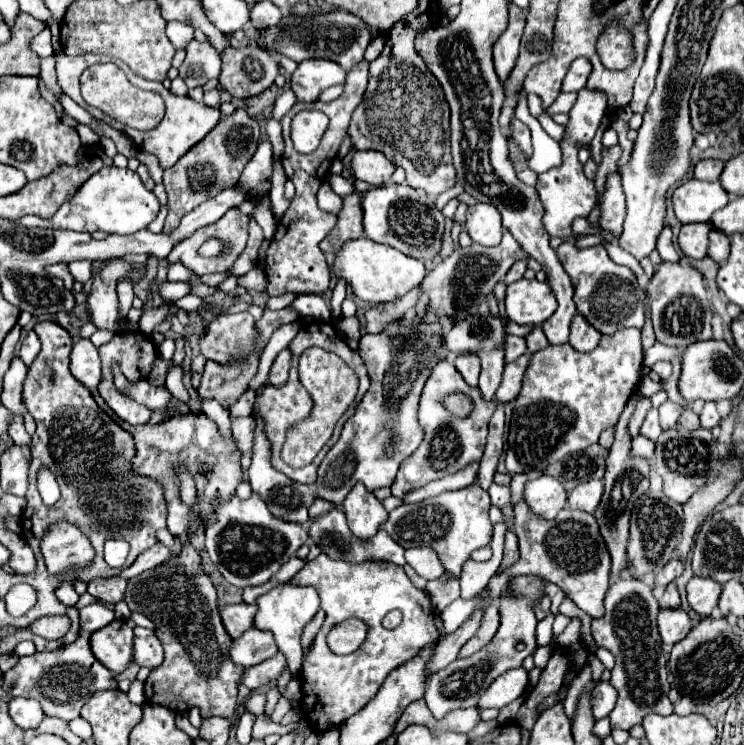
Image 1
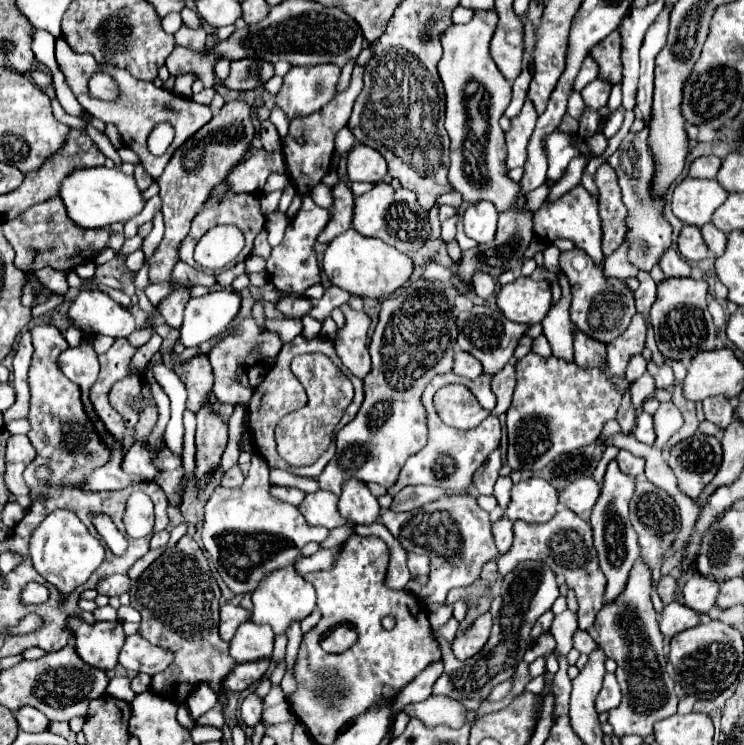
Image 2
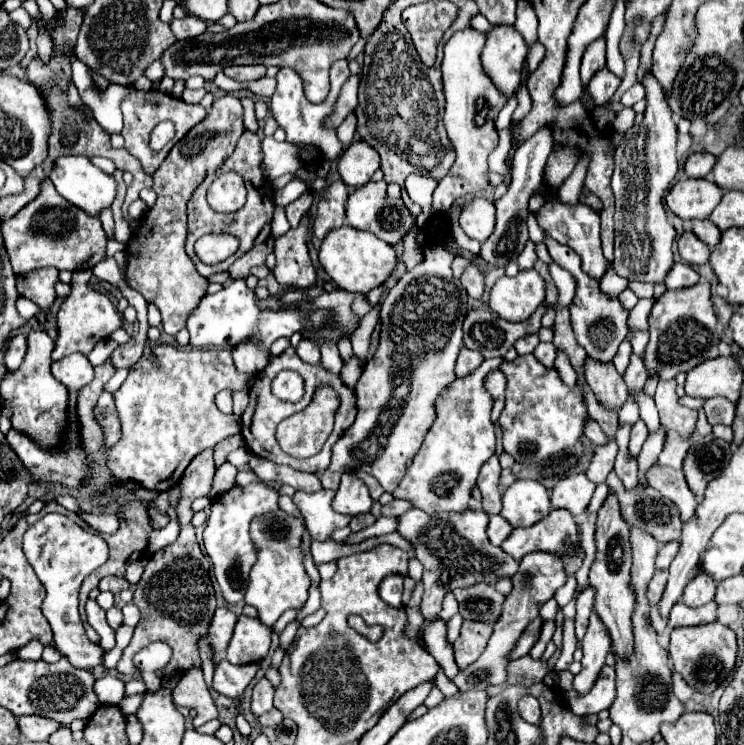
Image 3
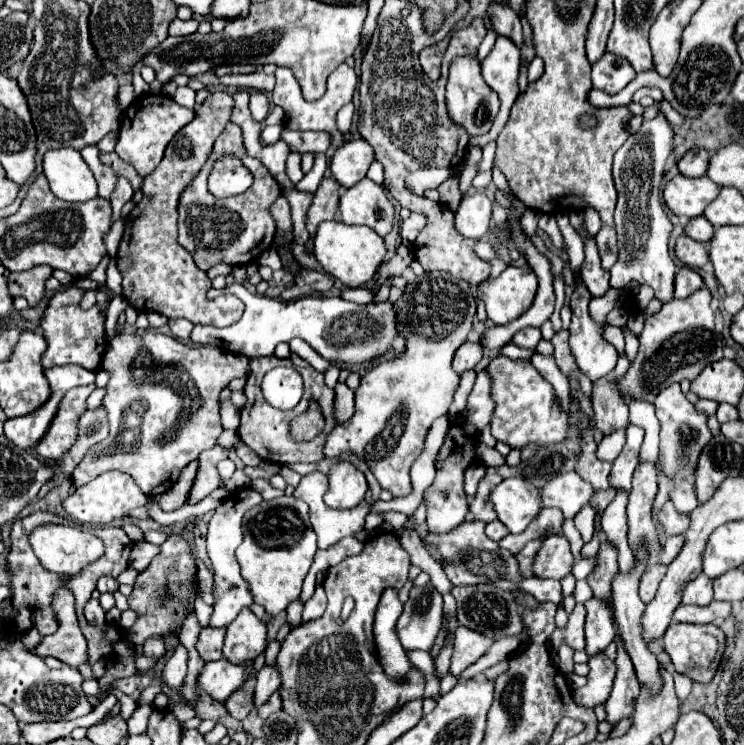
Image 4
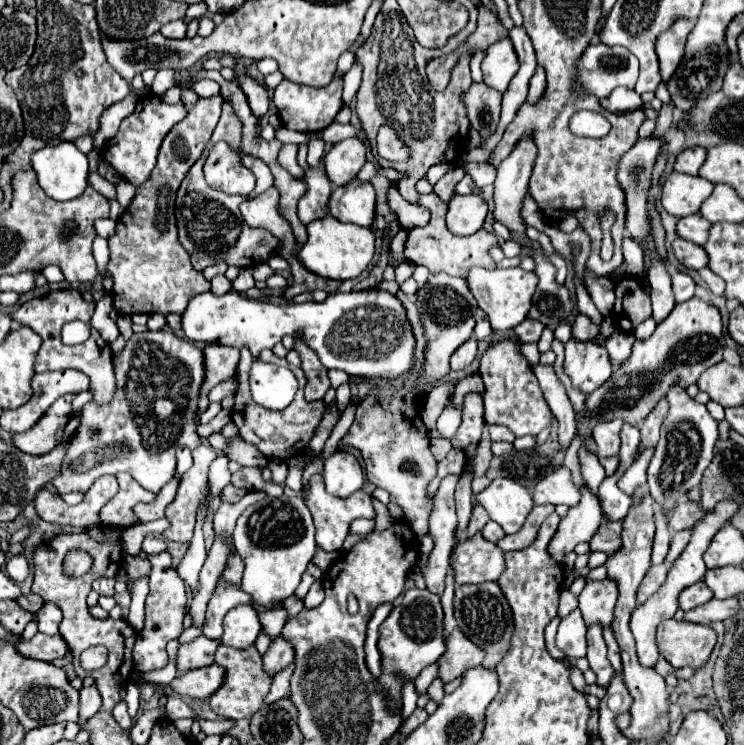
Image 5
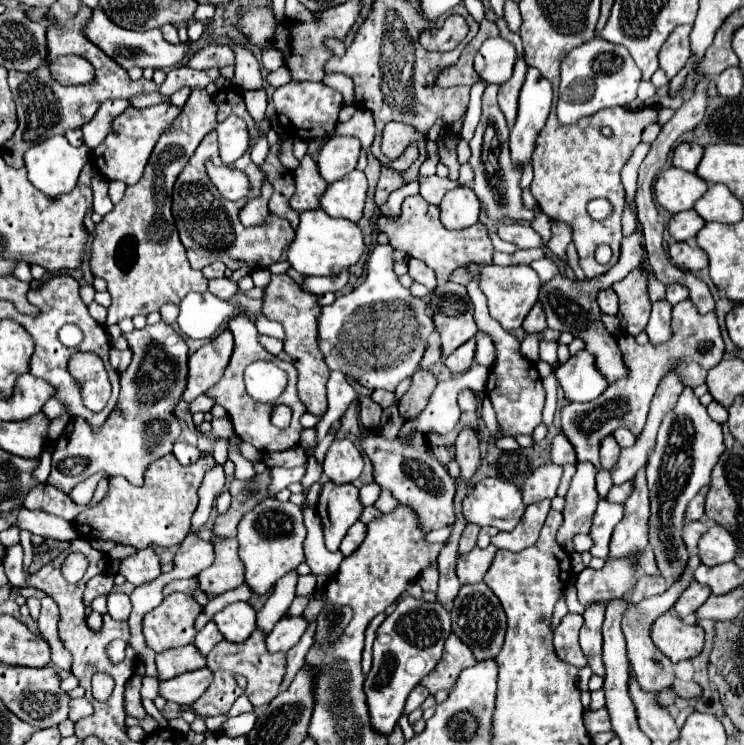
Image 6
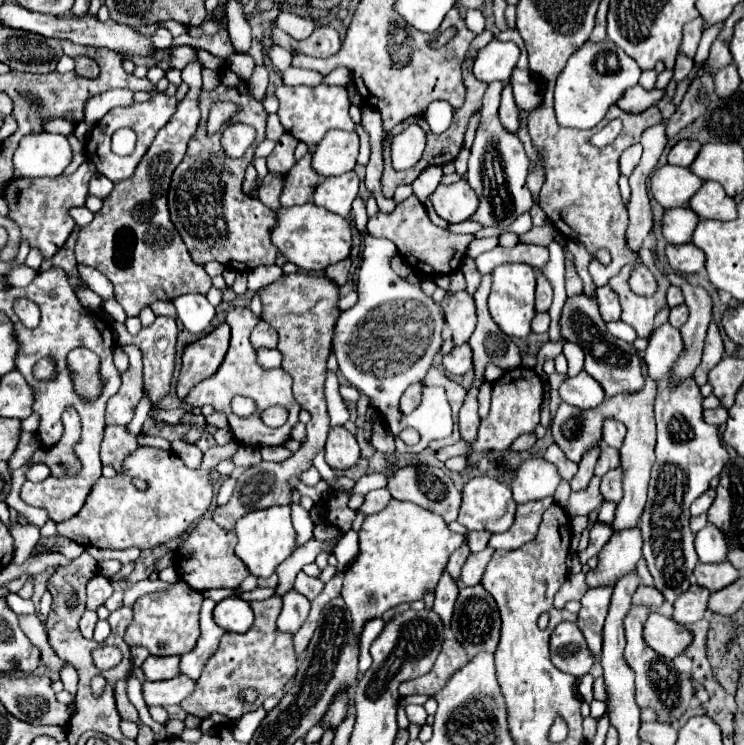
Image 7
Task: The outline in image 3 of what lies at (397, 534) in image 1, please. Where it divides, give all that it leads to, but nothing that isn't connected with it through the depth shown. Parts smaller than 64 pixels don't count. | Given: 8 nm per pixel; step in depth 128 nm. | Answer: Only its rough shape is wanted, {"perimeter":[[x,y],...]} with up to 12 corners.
{"perimeter":[[410,508],[398,532],[424,566],[420,612],[434,622],[448,590],[512,578],[488,516]]}

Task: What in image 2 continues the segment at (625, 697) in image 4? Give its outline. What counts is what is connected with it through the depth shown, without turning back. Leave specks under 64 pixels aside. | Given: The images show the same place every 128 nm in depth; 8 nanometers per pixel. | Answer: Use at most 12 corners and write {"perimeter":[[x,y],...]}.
{"perimeter":[[608,464],[592,510],[606,604],[624,590],[638,558],[628,520],[634,480]]}

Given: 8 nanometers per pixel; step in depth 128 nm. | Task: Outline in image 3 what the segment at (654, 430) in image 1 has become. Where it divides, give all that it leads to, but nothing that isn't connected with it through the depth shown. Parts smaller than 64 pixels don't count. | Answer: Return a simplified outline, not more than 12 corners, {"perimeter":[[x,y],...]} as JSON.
{"perimeter":[[642,420],[632,426],[628,452],[632,458],[640,454],[648,428]]}

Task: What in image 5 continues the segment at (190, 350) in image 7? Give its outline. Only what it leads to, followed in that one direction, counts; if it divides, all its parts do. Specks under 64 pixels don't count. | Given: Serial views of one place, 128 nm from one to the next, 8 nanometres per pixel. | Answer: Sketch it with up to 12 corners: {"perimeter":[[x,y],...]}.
{"perimeter":[[204,346],[204,384],[198,418],[210,404],[208,392],[234,376],[238,348]]}

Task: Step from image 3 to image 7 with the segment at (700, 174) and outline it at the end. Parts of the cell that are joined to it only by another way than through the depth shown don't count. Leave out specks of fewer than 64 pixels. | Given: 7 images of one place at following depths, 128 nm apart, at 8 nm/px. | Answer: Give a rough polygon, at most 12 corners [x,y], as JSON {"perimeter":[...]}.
{"perimeter":[[680,140],[668,152],[668,164],[690,166],[700,142]]}

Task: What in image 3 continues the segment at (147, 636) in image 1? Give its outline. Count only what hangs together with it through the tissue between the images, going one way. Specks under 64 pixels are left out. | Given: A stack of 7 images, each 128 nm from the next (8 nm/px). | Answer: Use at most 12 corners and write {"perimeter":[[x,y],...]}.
{"perimeter":[[154,642],[134,656],[148,692],[160,690],[156,670],[166,666],[172,648]]}

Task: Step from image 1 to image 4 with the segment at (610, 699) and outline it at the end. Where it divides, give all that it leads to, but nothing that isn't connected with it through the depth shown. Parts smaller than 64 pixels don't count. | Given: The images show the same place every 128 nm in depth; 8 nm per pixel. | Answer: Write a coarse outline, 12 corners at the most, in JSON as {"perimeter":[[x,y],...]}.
{"perimeter":[[604,652],[590,658],[588,684],[574,692],[580,706],[604,704],[616,664]]}

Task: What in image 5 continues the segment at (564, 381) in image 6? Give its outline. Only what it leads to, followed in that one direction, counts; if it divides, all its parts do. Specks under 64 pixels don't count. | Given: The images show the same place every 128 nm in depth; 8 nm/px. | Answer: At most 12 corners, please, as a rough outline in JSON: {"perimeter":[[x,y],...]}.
{"perimeter":[[570,340],[564,372],[592,394],[610,378],[604,346]]}

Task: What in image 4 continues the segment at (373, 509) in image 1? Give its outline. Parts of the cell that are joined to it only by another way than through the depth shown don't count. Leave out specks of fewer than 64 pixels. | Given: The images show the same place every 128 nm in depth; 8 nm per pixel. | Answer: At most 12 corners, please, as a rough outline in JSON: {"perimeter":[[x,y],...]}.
{"perimeter":[[350,462],[328,472],[324,502],[354,508],[366,494],[364,474]]}

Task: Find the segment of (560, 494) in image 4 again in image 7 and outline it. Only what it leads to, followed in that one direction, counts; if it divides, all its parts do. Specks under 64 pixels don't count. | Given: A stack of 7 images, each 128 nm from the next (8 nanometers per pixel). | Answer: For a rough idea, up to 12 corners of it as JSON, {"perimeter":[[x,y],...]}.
{"perimeter":[[540,456],[512,476],[518,504],[552,496],[560,484],[556,466]]}

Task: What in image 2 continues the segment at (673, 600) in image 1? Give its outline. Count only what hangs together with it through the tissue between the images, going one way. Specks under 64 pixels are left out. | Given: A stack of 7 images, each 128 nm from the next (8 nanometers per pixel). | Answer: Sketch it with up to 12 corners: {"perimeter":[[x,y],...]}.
{"perimeter":[[666,574],[656,582],[656,592],[664,604],[670,604],[676,578]]}

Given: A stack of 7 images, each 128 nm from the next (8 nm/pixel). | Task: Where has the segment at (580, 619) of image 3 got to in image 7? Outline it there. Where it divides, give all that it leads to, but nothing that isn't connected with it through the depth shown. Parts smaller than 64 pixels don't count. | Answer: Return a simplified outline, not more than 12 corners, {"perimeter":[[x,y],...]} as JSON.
{"perimeter":[[562,622],[550,636],[550,658],[576,678],[588,674],[594,656],[580,628]]}

